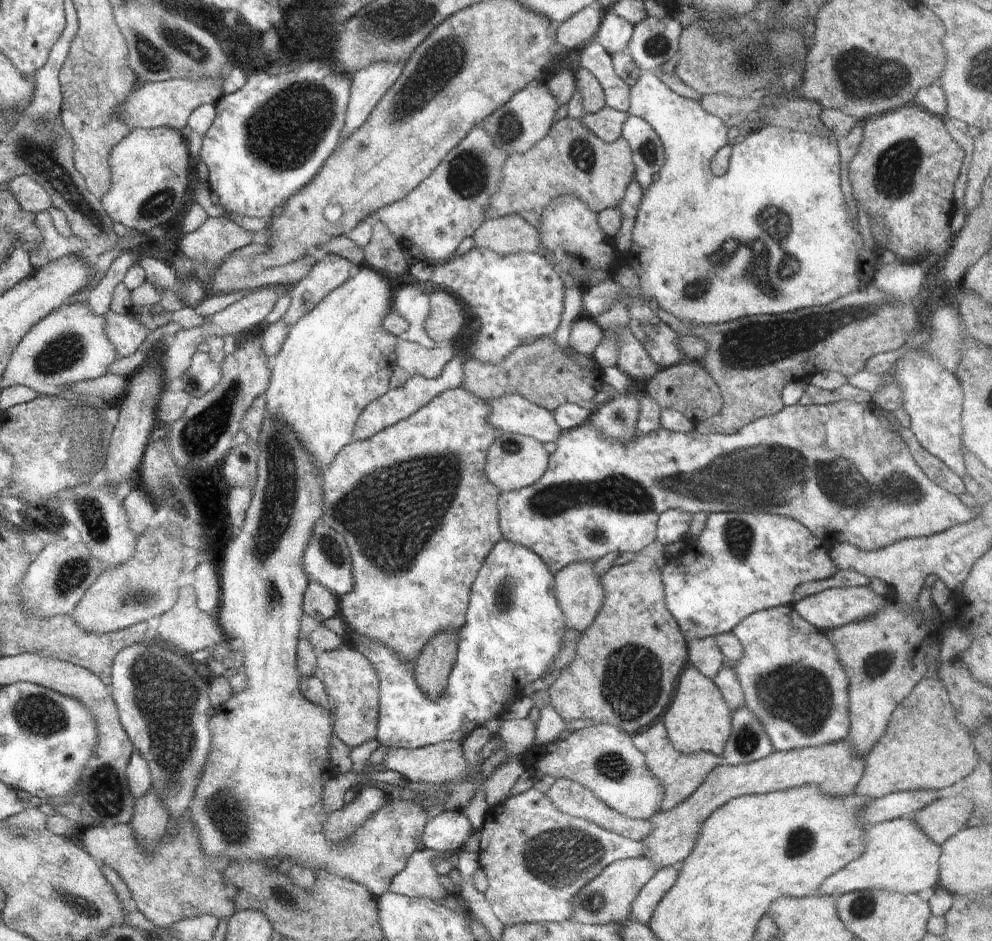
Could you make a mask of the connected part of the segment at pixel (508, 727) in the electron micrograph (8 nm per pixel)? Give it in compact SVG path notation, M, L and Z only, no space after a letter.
M499 719L498 736L507 755L502 763L508 762L514 755L524 754L533 744L535 725L526 719Z

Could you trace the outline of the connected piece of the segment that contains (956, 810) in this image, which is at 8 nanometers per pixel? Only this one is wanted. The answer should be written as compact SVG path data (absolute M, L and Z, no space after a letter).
M960 794L948 798L940 797L934 804L916 812L914 820L932 842L942 844L960 828L967 826L973 808L972 801Z

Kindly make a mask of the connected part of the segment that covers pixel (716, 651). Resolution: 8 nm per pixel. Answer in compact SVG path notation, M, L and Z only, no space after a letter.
M715 635L694 639L687 643L688 665L697 668L704 676L713 679L725 664L725 656Z

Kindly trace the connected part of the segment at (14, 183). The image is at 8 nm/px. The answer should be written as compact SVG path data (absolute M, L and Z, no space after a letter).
M22 175L7 182L6 188L12 191L16 202L29 213L44 212L53 206L48 193L29 176Z

